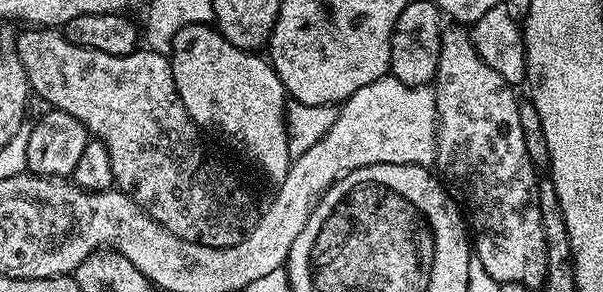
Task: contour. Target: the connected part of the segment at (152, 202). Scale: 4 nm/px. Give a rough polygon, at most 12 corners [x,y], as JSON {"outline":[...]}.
{"outline":[[17,34],[31,90],[84,123],[169,233],[232,247],[254,197],[202,146],[169,56]]}

